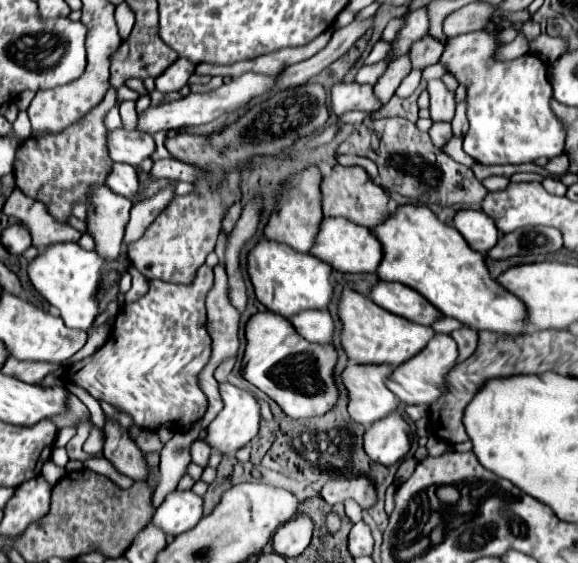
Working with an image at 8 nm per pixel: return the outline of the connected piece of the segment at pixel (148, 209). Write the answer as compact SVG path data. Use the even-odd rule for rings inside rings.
M170 182L166 188L162 188L158 194L154 194L148 200L142 200L138 204L132 206L132 214L130 214L130 222L124 234L124 244L130 244L134 240L138 240L144 234L144 228L156 218L156 214L162 212L162 208L174 198L174 190L176 190L176 182Z

